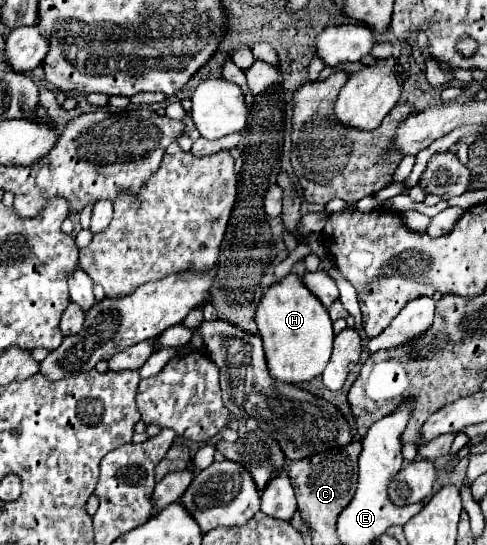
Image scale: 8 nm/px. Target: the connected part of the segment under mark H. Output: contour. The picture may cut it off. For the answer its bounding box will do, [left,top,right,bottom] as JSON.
[256,274,332,384]

